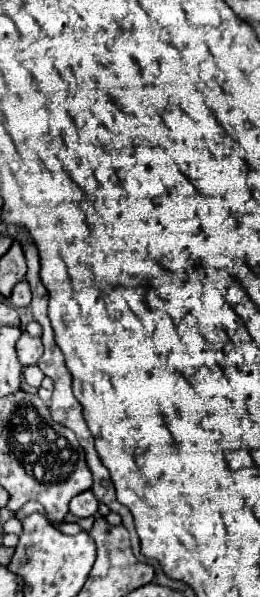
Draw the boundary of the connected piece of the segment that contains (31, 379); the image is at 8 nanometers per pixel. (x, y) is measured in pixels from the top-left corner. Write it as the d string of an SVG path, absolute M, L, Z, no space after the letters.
M31 365L31 367L25 367L25 371L23 371L23 377L25 377L25 381L27 381L27 385L31 385L31 387L39 387L41 385L41 381L43 381L43 371L37 367L37 365Z

